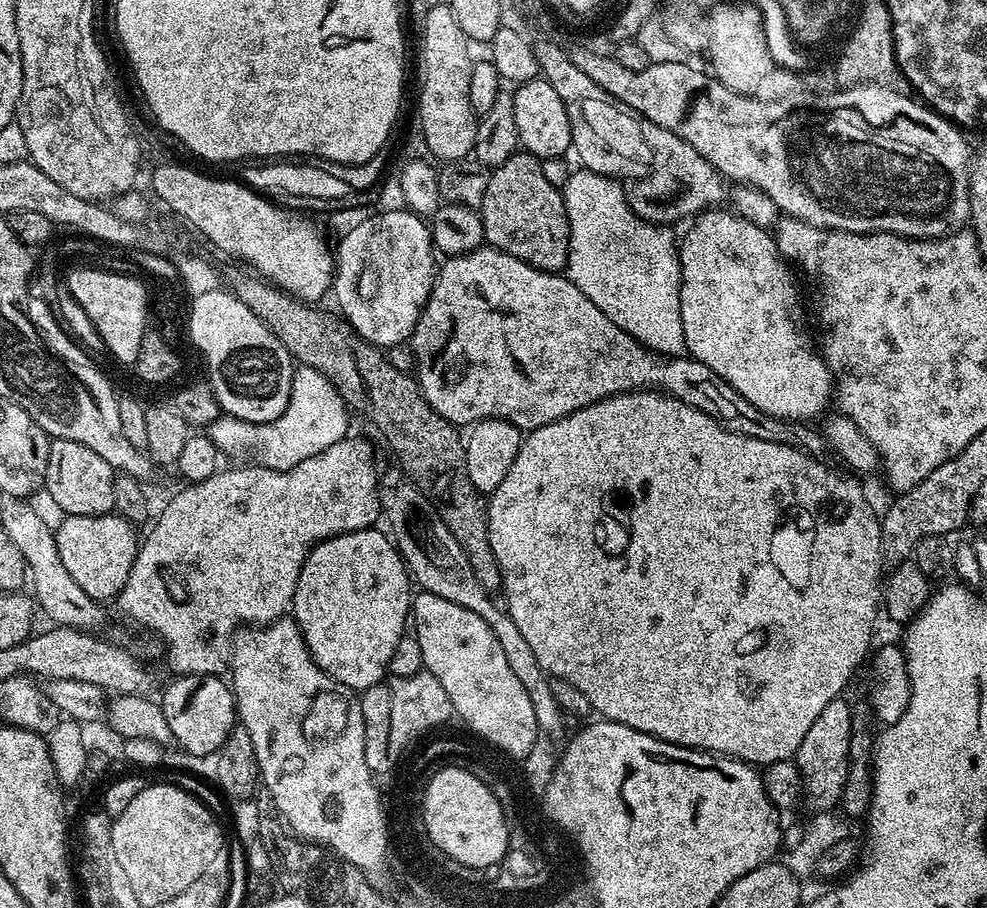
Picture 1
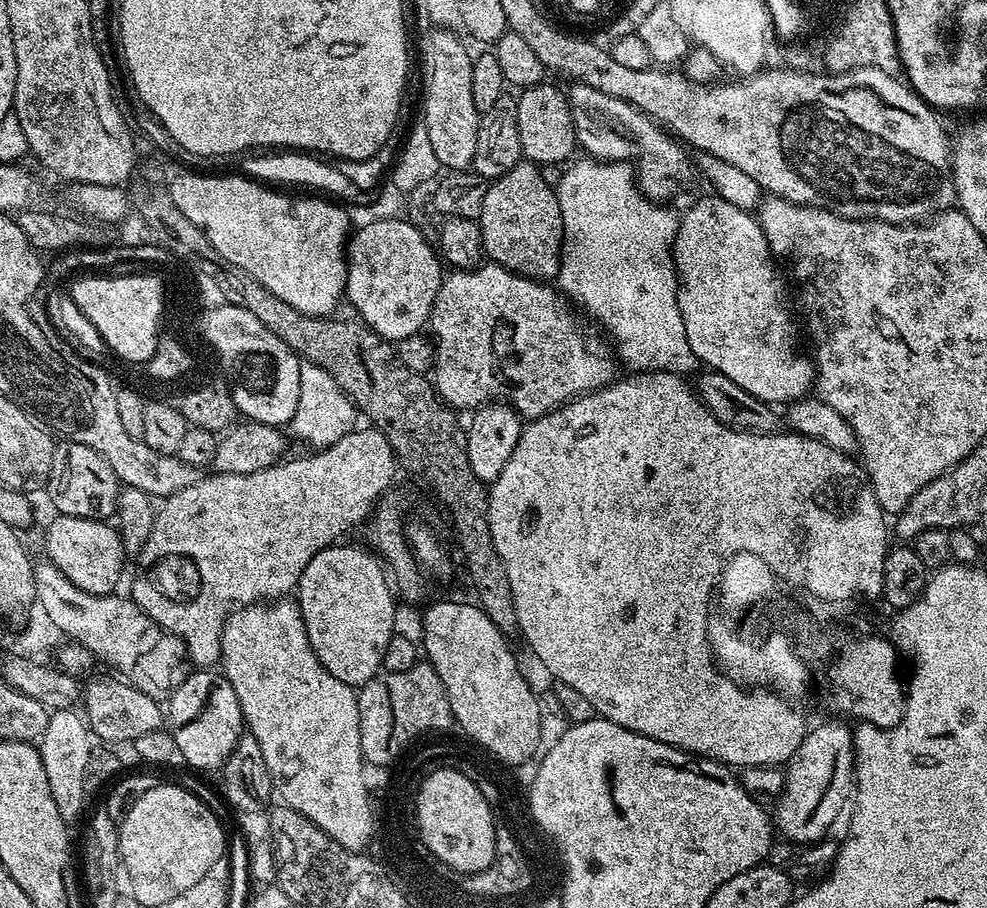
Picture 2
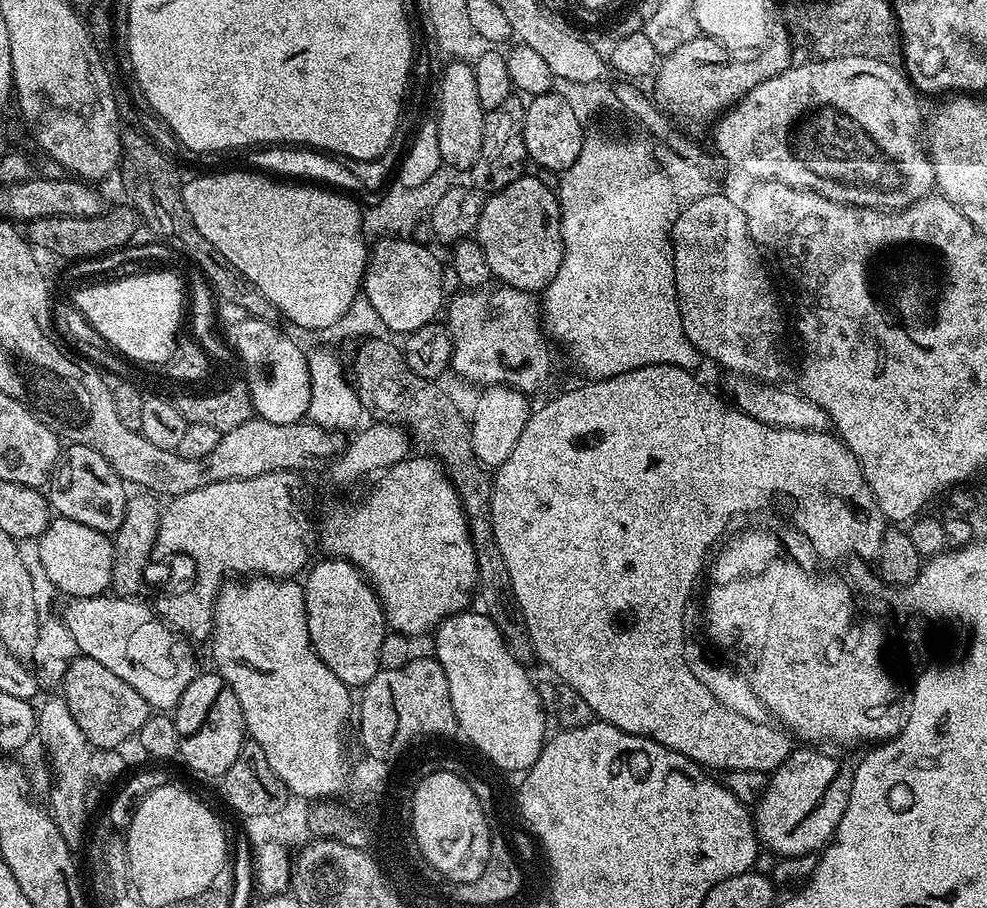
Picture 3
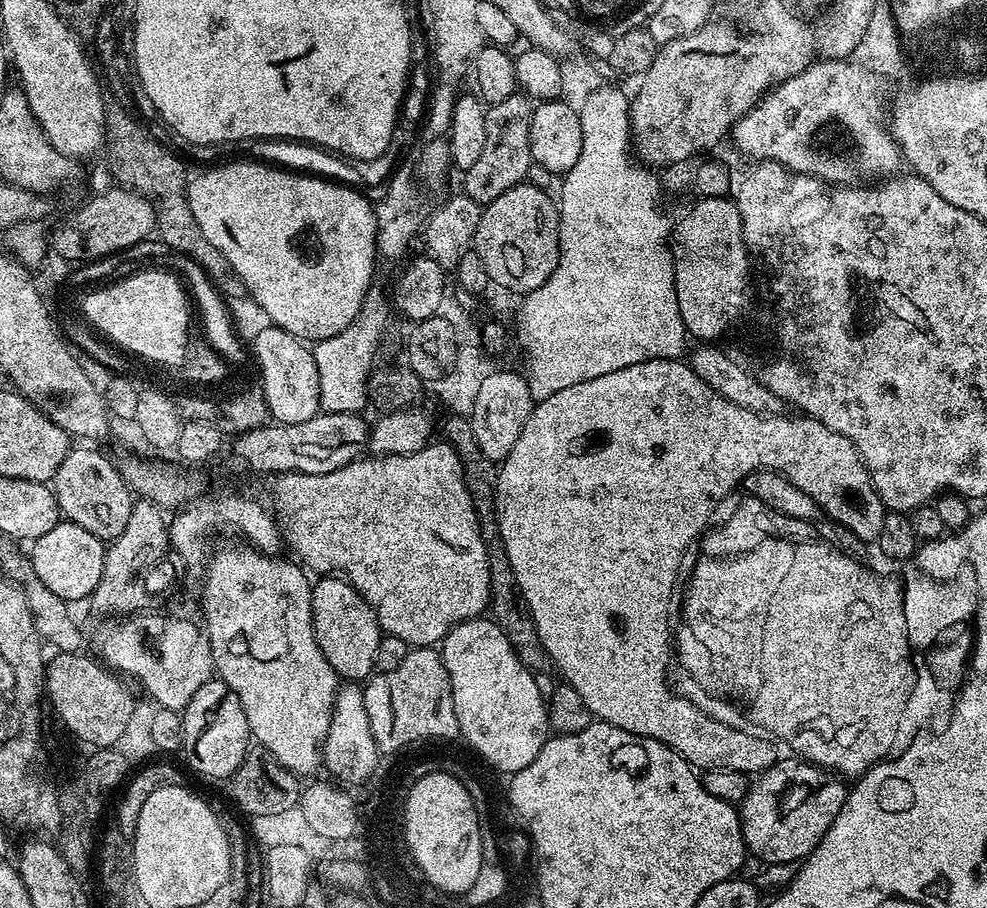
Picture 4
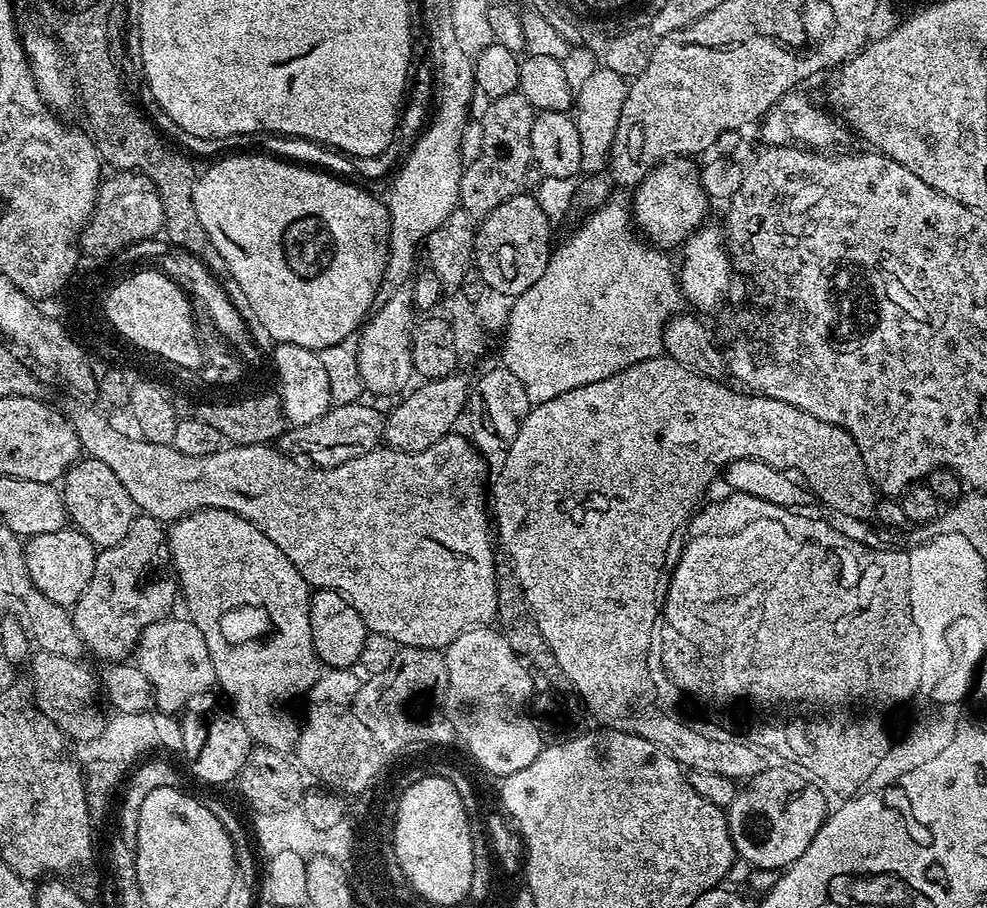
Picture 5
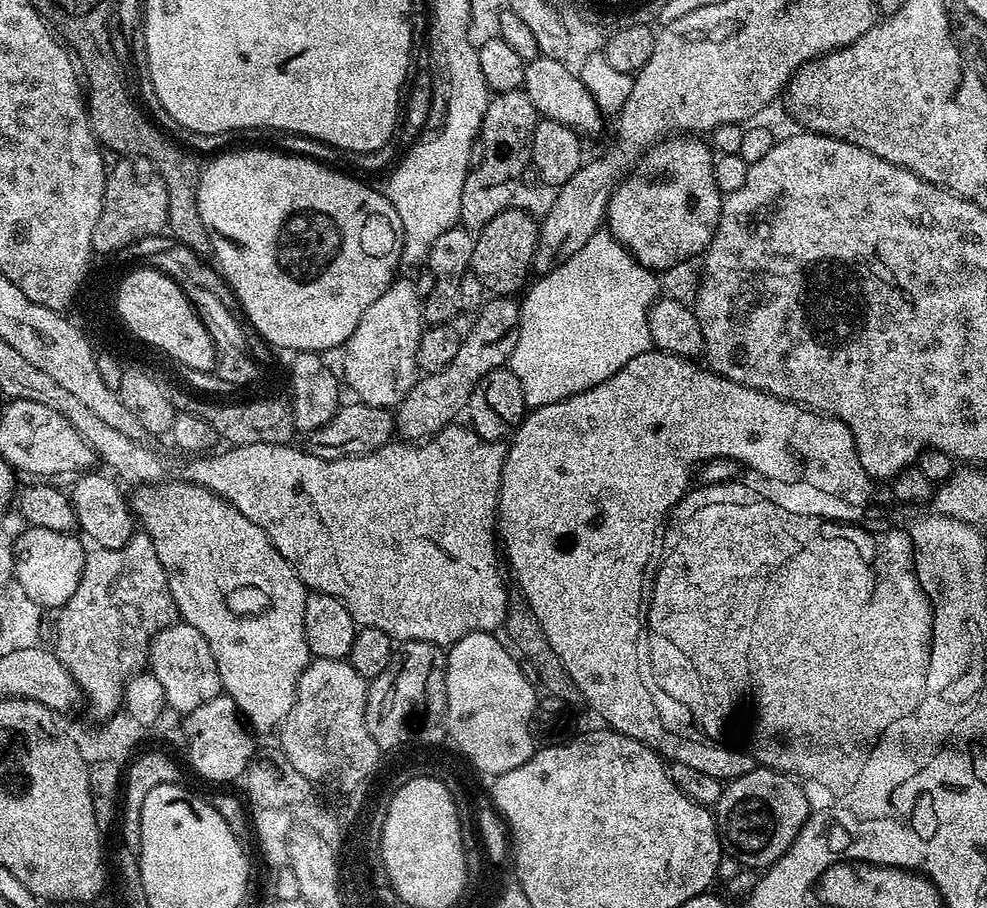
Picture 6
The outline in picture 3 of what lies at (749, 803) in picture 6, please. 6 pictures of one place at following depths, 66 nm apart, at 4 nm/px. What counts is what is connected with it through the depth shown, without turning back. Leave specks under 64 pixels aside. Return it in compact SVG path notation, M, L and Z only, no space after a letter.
M820 746L793 747L786 762L768 776L768 784L754 805L754 823L756 838L769 853L780 858L816 854L827 848L828 841L836 835L838 822L842 822L842 814L848 809L853 769L843 768L839 758L828 752L831 751Z

